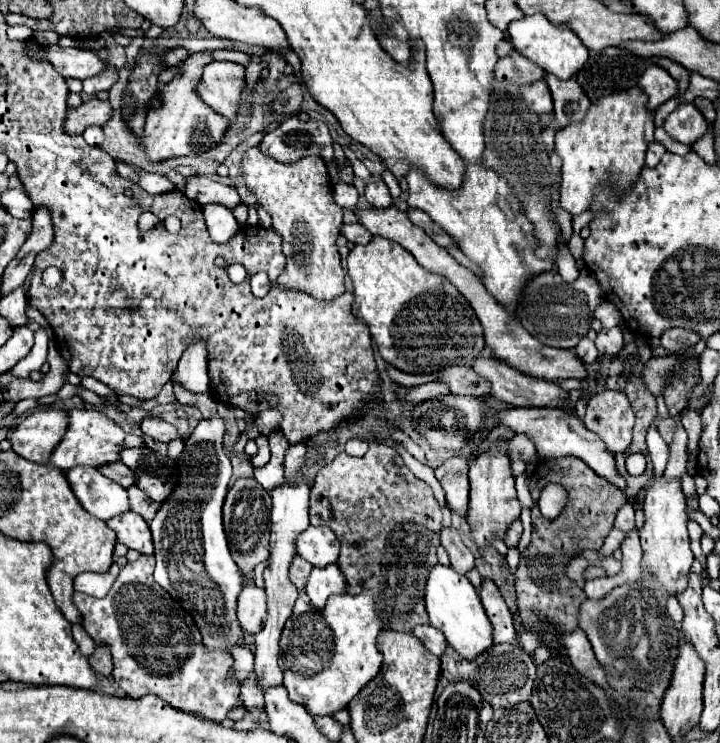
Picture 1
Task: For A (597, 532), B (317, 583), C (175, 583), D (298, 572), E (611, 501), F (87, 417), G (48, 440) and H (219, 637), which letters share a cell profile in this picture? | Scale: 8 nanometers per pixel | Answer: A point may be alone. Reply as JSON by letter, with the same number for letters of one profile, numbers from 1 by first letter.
{"A":1,"B":2,"C":3,"D":4,"E":1,"F":5,"G":6,"H":3}

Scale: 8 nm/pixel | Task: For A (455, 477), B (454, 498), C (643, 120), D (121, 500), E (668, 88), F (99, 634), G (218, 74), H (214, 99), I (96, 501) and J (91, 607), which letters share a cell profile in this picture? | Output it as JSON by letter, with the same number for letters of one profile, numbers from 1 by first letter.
{"A":1,"B":1,"C":2,"D":3,"E":4,"F":5,"G":6,"H":6,"I":3,"J":5}

